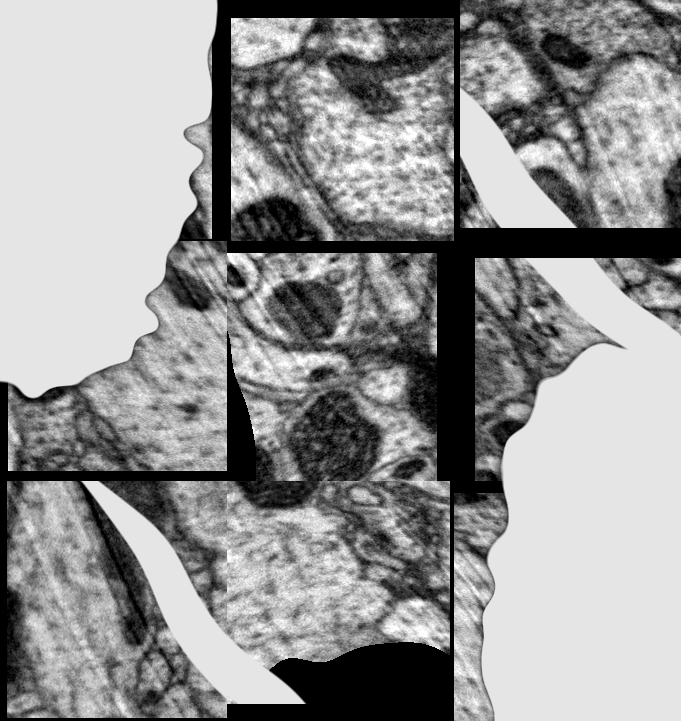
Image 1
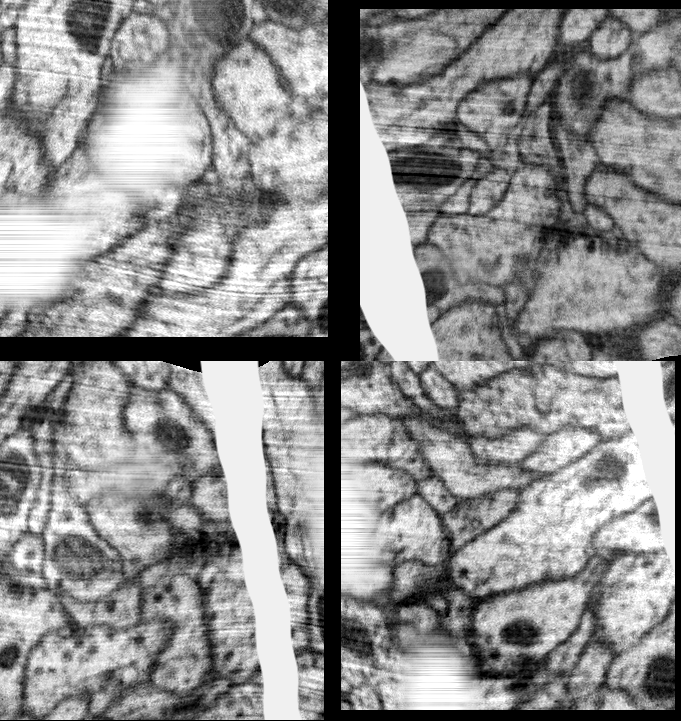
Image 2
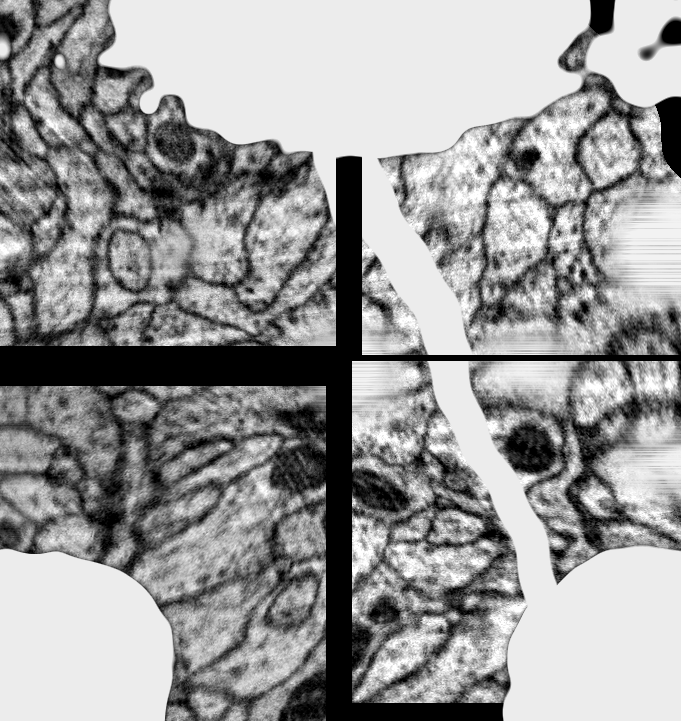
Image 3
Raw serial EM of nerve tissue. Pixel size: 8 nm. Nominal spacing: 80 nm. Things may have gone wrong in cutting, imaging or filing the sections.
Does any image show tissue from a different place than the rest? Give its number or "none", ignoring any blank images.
1

